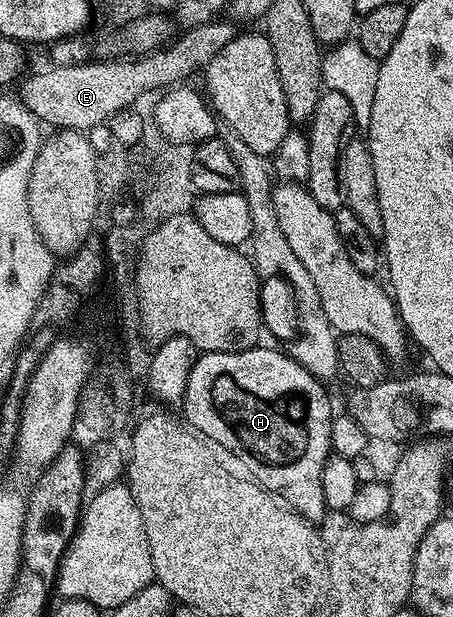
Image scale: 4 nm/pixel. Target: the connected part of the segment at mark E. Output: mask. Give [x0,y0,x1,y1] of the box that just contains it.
[21,18,236,133]

